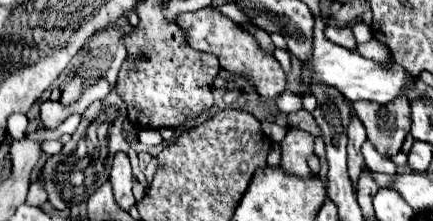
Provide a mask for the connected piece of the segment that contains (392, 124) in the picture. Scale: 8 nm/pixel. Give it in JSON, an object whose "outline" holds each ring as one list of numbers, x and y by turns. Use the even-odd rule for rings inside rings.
{"outline":[[397,95,391,103,355,101,355,115,367,129,367,139,387,159,401,151,401,145,409,133,409,101,405,95]]}

